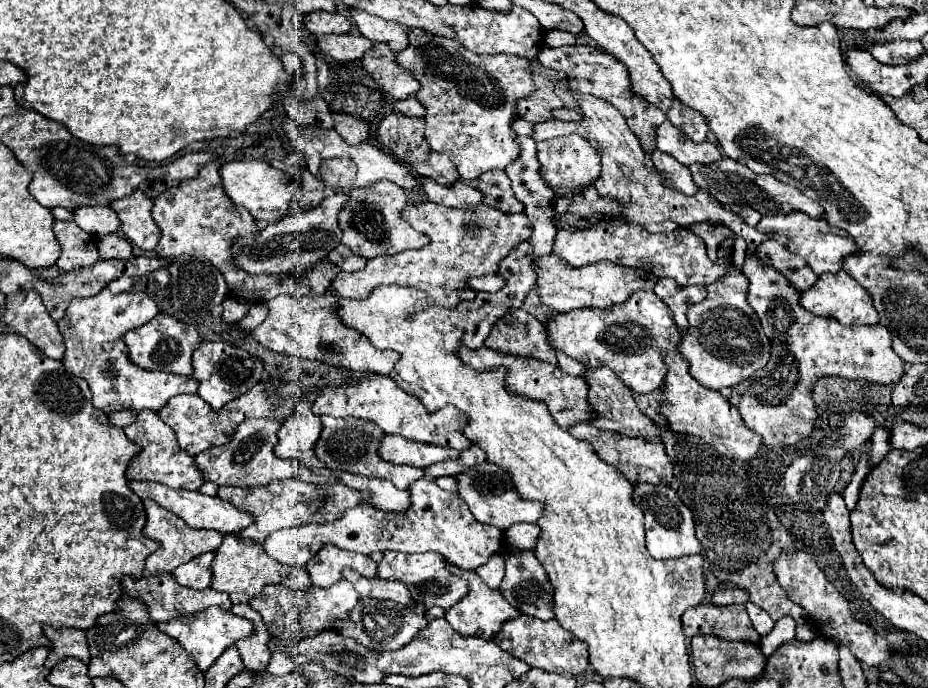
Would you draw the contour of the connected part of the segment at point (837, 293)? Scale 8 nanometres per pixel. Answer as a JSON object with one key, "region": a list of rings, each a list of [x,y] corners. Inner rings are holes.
{"region":[[[838,271],[834,275],[832,273],[820,275],[820,281],[812,289],[802,293],[800,303],[812,313],[834,317],[844,325],[876,325],[878,323],[878,313],[872,305],[872,297],[846,271]]]}

